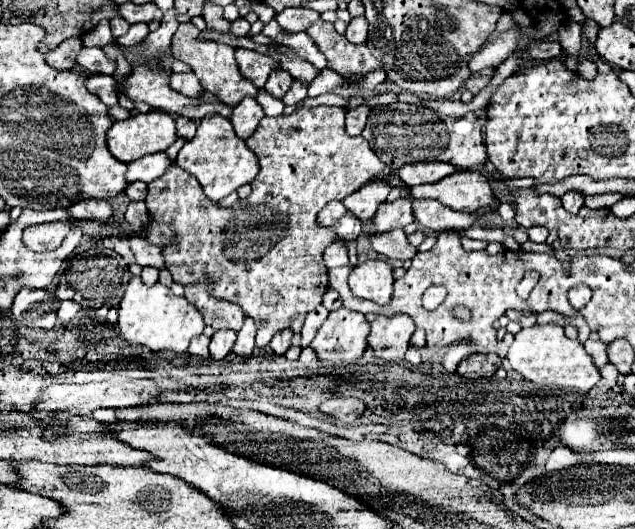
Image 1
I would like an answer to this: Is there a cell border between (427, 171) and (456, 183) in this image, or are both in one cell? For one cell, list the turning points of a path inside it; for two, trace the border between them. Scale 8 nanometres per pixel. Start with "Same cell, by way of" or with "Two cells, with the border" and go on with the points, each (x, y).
Two cells, with the border (409, 188), (419, 184), (438, 182), (451, 174), (455, 174), (458, 169)

